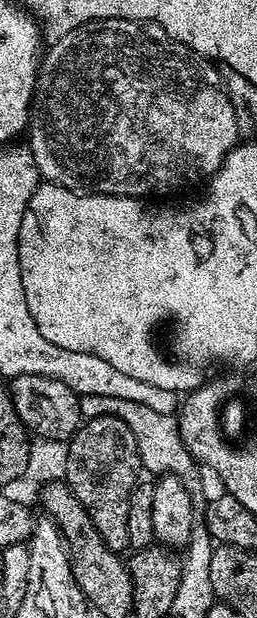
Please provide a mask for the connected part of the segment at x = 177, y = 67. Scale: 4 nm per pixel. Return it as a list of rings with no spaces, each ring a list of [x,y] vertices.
[[[90,20],[69,34],[58,37],[51,49],[42,53],[39,61],[39,72],[35,76],[35,92],[31,96],[31,118],[29,121],[29,147],[40,177],[44,181],[60,184],[63,188],[73,188],[76,192],[102,192],[104,196],[138,196],[140,198],[167,198],[170,192],[179,192],[190,184],[202,185],[210,181],[215,172],[222,166],[223,160],[235,145],[240,143],[241,135],[238,130],[237,115],[226,91],[220,69],[212,61],[198,54],[189,46],[177,42],[161,26],[146,20]]]

